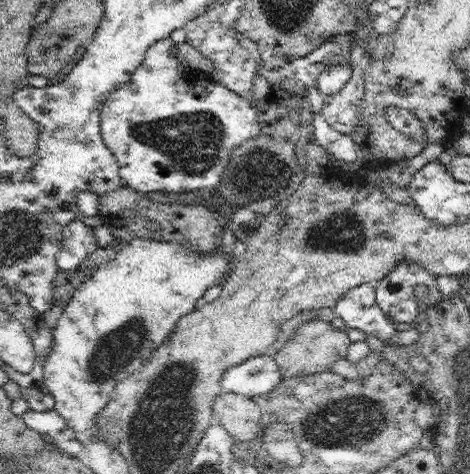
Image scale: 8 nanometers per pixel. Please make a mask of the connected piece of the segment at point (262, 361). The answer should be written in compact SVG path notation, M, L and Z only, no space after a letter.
M273 356L253 357L226 370L221 386L223 391L253 397L272 392L282 379Z

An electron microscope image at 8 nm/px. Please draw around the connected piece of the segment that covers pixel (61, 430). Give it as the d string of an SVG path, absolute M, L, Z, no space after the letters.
M28 408L26 414L21 417L32 430L52 438L52 442L59 450L74 457L83 457L83 445L76 439L74 430L67 425L66 420L55 408L46 411Z

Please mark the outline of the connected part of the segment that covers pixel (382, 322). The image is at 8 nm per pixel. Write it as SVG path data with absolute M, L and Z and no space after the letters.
M364 283L350 290L343 298L338 300L334 310L335 315L341 318L348 328L362 330L367 336L374 336L384 342L384 344L394 344L396 347L399 345L396 341L391 341L398 331L394 329L395 322L392 322L392 320L388 318L388 315L378 306L377 300L375 299L374 285Z

